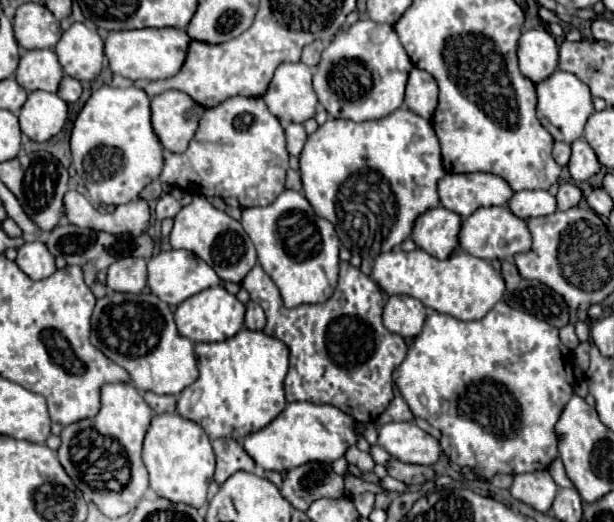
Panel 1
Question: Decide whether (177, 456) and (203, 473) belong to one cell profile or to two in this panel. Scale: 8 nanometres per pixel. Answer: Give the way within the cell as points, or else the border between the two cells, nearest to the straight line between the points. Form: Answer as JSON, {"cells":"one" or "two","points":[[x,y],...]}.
{"cells":"one","points":[[192,457]]}

